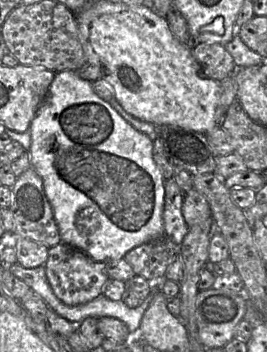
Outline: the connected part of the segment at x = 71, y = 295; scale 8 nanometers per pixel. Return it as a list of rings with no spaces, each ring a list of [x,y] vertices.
[[[63,242],[48,249],[44,268],[47,281],[56,297],[70,306],[84,304],[100,296],[109,278],[105,262],[97,262],[83,251]]]

